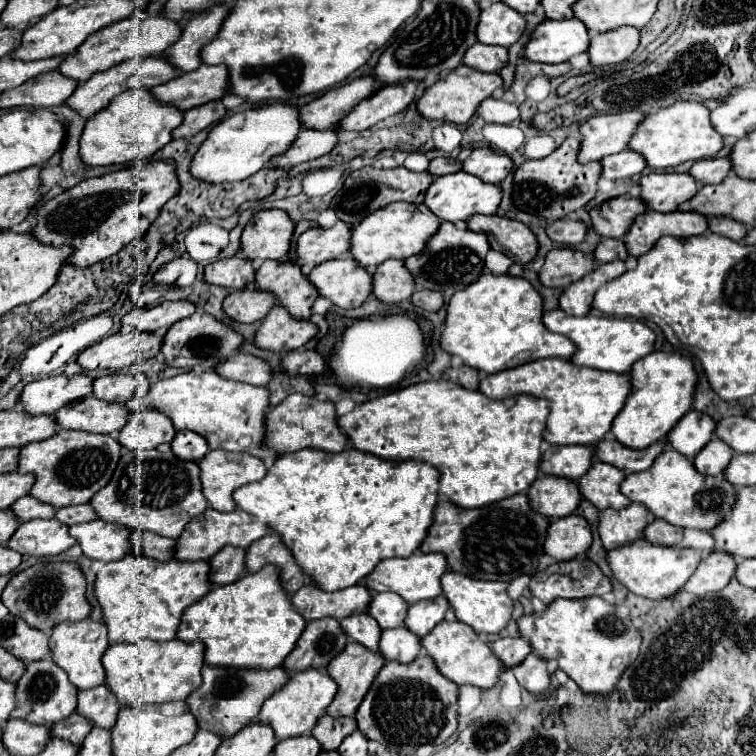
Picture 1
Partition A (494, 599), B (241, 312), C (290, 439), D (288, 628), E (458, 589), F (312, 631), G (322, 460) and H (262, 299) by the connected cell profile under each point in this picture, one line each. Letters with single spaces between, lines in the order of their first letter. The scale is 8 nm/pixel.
A E
B H
C
D
F
G

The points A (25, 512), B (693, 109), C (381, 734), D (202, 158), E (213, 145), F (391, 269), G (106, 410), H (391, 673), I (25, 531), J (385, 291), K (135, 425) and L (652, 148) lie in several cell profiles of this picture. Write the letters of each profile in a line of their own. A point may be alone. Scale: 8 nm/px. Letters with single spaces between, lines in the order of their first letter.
A
B L
C H
D E
F J
G
I
K

